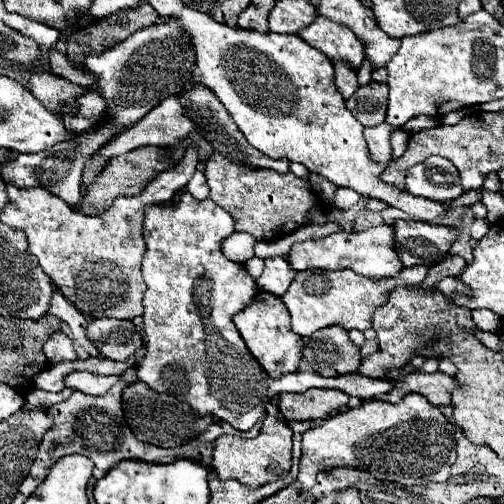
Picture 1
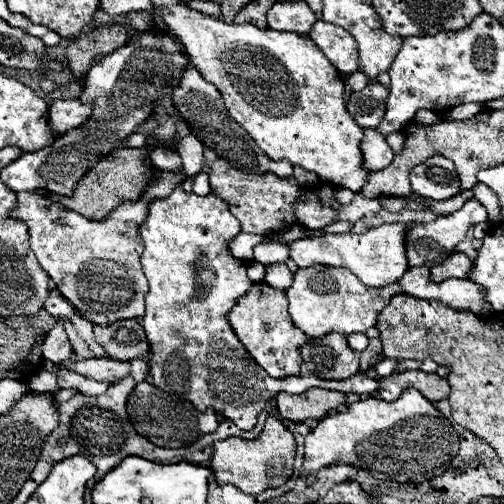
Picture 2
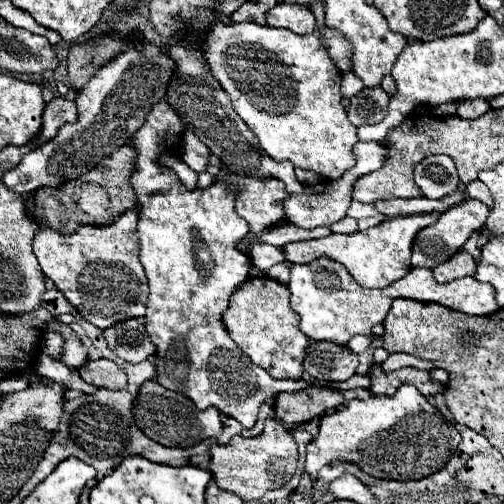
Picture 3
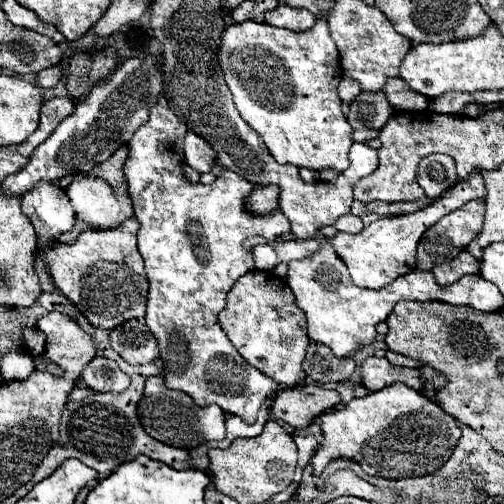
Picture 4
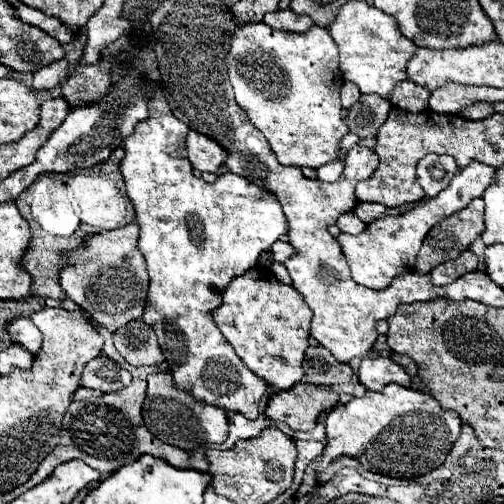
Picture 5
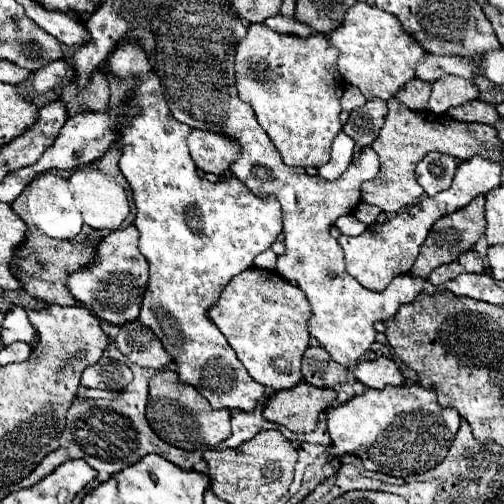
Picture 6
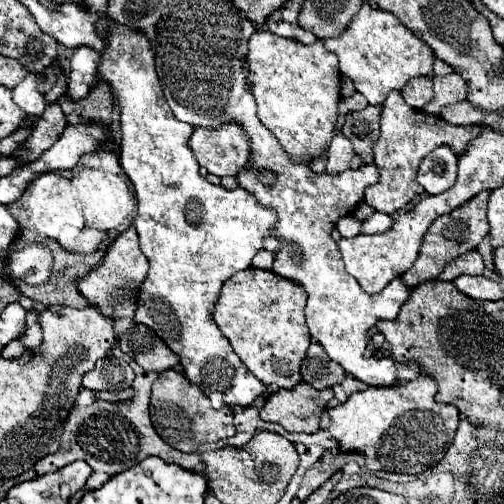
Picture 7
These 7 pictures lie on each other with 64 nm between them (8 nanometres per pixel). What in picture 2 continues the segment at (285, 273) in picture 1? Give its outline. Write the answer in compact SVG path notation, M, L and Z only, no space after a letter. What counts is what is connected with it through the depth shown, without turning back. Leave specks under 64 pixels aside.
M276 262L276 264L266 266L266 274L264 274L262 282L272 288L278 288L278 290L288 290L292 286L292 278L294 278L294 274L286 266L286 262Z

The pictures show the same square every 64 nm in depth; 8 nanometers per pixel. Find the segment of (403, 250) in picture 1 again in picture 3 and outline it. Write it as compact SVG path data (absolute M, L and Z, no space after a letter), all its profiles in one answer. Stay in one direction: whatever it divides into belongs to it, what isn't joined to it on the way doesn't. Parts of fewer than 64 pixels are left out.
M464 200L460 206L444 212L432 226L422 228L412 244L412 266L424 266L424 268L436 268L438 264L452 258L462 244L468 240L468 236L482 228L486 222L486 208L480 200Z

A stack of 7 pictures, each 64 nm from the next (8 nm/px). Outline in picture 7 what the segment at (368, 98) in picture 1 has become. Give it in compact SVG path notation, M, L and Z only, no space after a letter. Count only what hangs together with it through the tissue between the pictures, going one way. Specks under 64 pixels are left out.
M368 104L360 112L350 112L342 126L342 134L354 144L354 152L360 154L362 162L372 162L372 144L378 140L380 134L380 114L382 104L372 106Z

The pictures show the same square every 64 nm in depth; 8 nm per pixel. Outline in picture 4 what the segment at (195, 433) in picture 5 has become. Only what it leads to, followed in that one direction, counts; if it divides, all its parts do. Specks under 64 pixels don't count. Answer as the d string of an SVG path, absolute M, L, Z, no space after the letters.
M152 376L146 380L144 396L138 402L138 418L148 436L174 448L190 450L210 440L222 440L226 434L224 412L218 406L206 406L206 408L196 406L188 394L168 390L162 376Z

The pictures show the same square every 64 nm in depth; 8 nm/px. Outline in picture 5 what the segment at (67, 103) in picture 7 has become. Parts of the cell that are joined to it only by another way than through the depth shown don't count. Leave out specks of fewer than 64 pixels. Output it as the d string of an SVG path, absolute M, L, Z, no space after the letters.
M98 60L96 64L78 62L72 76L62 86L62 94L68 100L68 104L74 108L100 100L110 88L110 70L112 64L108 60Z

